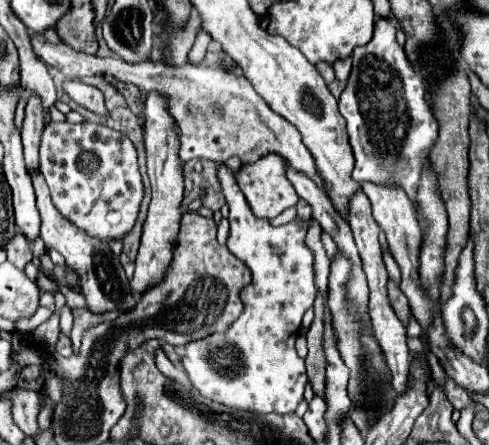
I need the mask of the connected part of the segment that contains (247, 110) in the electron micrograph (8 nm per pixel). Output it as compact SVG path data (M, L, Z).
M38 34L32 36L32 46L36 56L52 68L58 68L66 78L76 80L84 76L114 76L120 82L132 82L140 90L158 90L170 98L170 114L176 118L180 128L180 158L188 162L192 158L206 158L212 162L226 162L230 156L238 156L242 164L252 164L264 154L280 154L288 164L306 174L316 182L316 186L326 192L326 182L320 178L314 158L308 148L302 144L300 132L286 118L276 114L266 100L250 86L250 82L234 72L224 70L224 66L168 66L162 62L138 62L130 64L120 58L100 58L90 56L80 50L70 48L68 44L50 44L40 42Z

